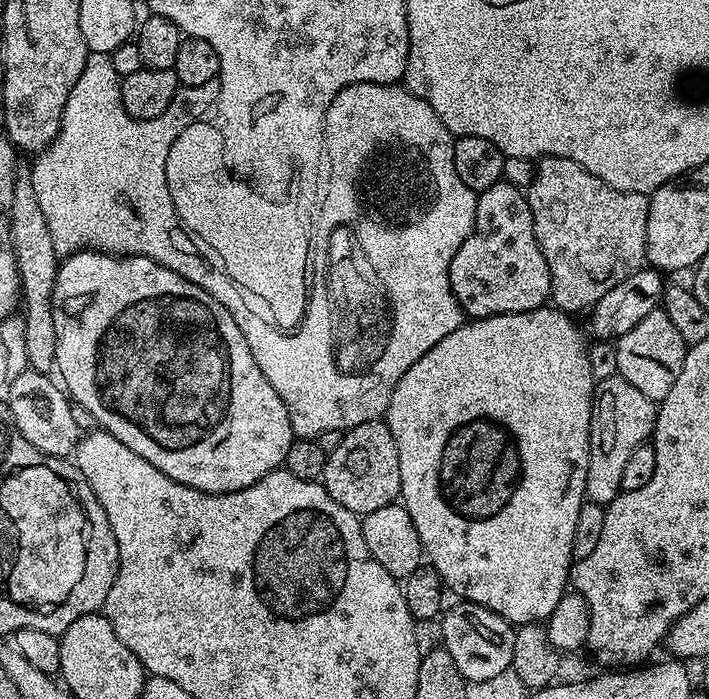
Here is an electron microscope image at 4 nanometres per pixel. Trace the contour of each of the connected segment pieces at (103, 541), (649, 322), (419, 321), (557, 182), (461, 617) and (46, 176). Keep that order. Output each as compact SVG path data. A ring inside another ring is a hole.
M82 477L82 484L78 490L74 490L76 494L82 494L84 506L88 510L92 528L90 528L90 542L88 542L88 562L86 562L86 578L82 580L82 584L72 590L70 600L56 612L52 612L50 608L46 608L46 604L42 602L42 610L38 612L38 608L34 612L28 610L28 614L20 614L20 622L26 626L30 626L30 630L46 630L46 634L54 634L61 636L63 632L70 626L70 622L78 622L78 618L82 618L91 612L100 612L104 607L106 598L110 594L110 586L114 586L114 578L118 574L118 566L120 559L118 558L118 542L114 542L114 530L110 530L110 522L106 518L106 510L102 510L102 506L98 502L98 498L94 494L94 490L90 490L90 486L86 482L86 478Z
M663 310L651 312L646 314L646 318L642 318L642 322L638 322L638 326L619 336L615 344L615 371L618 375L626 378L630 386L642 390L646 398L657 402L664 400L666 394L670 394L670 386L674 386L678 374L682 374L682 362L686 351L682 334L678 334L674 322L670 322Z
M362 82L346 86L334 98L334 102L330 102L324 116L320 116L320 156L316 156L316 192L312 192L312 208L308 208L308 222L310 222L310 214L318 216L318 212L324 212L324 200L328 200L330 191L328 182L332 182L332 172L340 172L340 168L344 168L344 176L360 176L360 192L356 192L356 200L352 200L352 204L348 204L348 212L356 212L356 216L360 216L360 220L354 221L354 226L360 228L364 248L376 264L378 274L386 282L386 286L381 292L340 292L340 288L344 288L344 284L328 284L328 280L320 280L320 276L328 276L328 272L320 272L320 268L328 268L328 264L320 264L320 248L308 248L306 240L304 240L304 308L300 308L300 320L296 320L296 324L280 324L280 320L276 320L276 312L272 312L272 304L268 304L268 300L264 300L264 296L260 296L260 292L252 292L252 288L248 288L248 284L233 284L223 260L216 253L210 254L208 251L206 256L202 256L198 262L198 270L194 274L194 286L206 290L206 294L210 294L218 302L222 302L222 306L226 306L226 310L230 310L234 322L238 322L238 330L242 330L242 338L246 338L246 346L250 346L250 354L254 354L254 362L258 362L258 370L262 370L266 382L270 382L270 386L274 386L274 390L278 390L278 394L290 414L293 437L301 440L313 439L318 434L322 434L322 430L347 432L348 429L358 426L362 422L381 419L388 411L390 394L394 394L394 386L398 386L402 374L406 374L406 370L410 370L410 366L414 366L414 362L418 362L418 358L422 358L422 354L426 354L426 350L438 346L438 342L442 342L442 338L446 338L446 334L454 334L454 330L458 330L466 320L463 310L460 309L460 303L456 301L456 296L451 290L451 280L448 274L456 251L468 241L469 234L476 226L477 193L472 192L470 186L466 186L462 182L462 178L458 178L458 170L454 170L454 137L450 130L446 130L446 126L442 126L442 118L438 118L438 114L434 114L434 110L430 110L430 106L426 102L422 102L422 98L415 96L411 87L405 86L403 83ZM320 292L330 292L334 302L334 315L337 317L334 326L338 332L332 332L332 337L340 345L339 364L338 360L328 360L328 320L324 320L324 316L328 316L328 312L324 312L324 308L316 308L316 304L312 304L312 300L316 300L316 296L320 296ZM387 304L392 307L392 324L380 328L380 308L386 307ZM348 352L356 352L356 356L360 360L352 360L352 356Z
M545 156L536 164L536 178L526 195L542 258L550 266L550 300L561 312L591 309L614 286L645 267L649 202L645 193L614 190L570 158Z
M456 602L456 605L450 608L443 613L439 621L440 632L444 635L442 646L450 654L450 658L454 658L454 666L458 666L465 681L483 682L488 678L497 677L512 666L516 628L509 620L481 604Z
M93 52L89 55L82 74L78 74L78 82L74 82L74 90L70 90L70 98L66 98L66 110L60 119L60 129L52 145L31 161L34 191L42 214L46 218L53 248L60 258L67 258L81 250L106 252L114 256L145 256L168 268L168 240L164 240L164 228L160 228L160 119L135 120L122 106L120 81L122 77L114 70L111 55Z

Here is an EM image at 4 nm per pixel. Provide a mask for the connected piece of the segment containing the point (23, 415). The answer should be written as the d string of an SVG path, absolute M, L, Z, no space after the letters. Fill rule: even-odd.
M33 370L18 374L18 378L14 378L10 386L6 403L14 418L14 426L18 426L22 438L26 438L30 446L38 446L42 454L68 458L75 453L82 433L78 428L78 422L74 422L73 401L66 395L65 389L51 378L51 375Z

